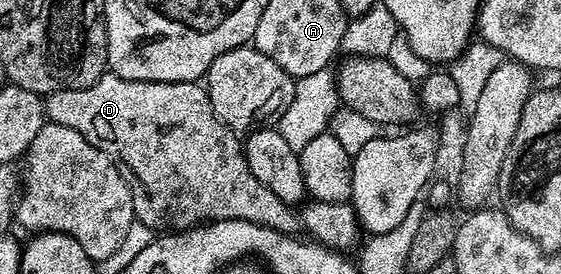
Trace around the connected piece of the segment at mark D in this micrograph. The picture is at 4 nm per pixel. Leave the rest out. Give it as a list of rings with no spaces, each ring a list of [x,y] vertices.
[[[107,72],[88,88],[45,95],[44,105],[49,121],[80,132],[88,144],[100,148],[100,152],[117,160],[127,171],[134,170],[146,193],[146,198],[138,196],[134,199],[136,218],[149,230],[181,232],[199,224],[240,220],[254,222],[257,226],[271,226],[282,234],[299,233],[299,215],[295,211],[293,214],[287,203],[268,192],[268,188],[252,176],[243,139],[214,115],[205,85],[198,82],[137,82]]]

